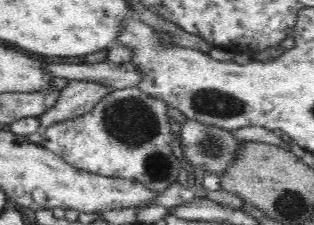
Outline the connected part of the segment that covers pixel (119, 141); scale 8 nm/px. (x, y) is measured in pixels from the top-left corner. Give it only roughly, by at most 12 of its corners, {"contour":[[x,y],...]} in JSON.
{"contour":[[136,85],[47,126],[76,169],[161,193],[183,163],[164,101]]}

